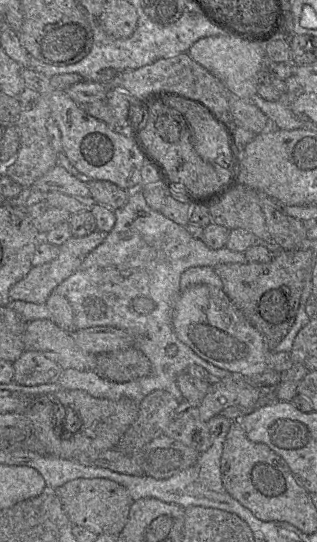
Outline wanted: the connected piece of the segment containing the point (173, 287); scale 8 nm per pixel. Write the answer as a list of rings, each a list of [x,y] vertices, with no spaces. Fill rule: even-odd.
[[[141,188],[130,192],[127,203],[113,211],[115,224],[106,234],[104,241],[94,248],[77,270],[56,286],[53,292],[64,296],[71,304],[74,310],[73,330],[95,326],[113,326],[131,332],[135,336],[135,347],[143,352],[152,364],[151,374],[138,378],[143,394],[147,396],[155,390],[166,390],[181,401],[184,398],[177,386],[176,378],[180,373],[187,371],[190,365],[197,364],[204,367],[209,373],[209,377],[214,380],[231,374],[199,357],[176,336],[172,318],[174,306],[180,294],[181,274],[190,267],[245,263],[247,262],[245,255],[226,247],[211,249],[201,239],[193,238],[185,226],[178,225],[159,211],[151,209],[143,197]],[[172,344],[176,345],[178,350],[174,356],[169,356],[166,349]]]

